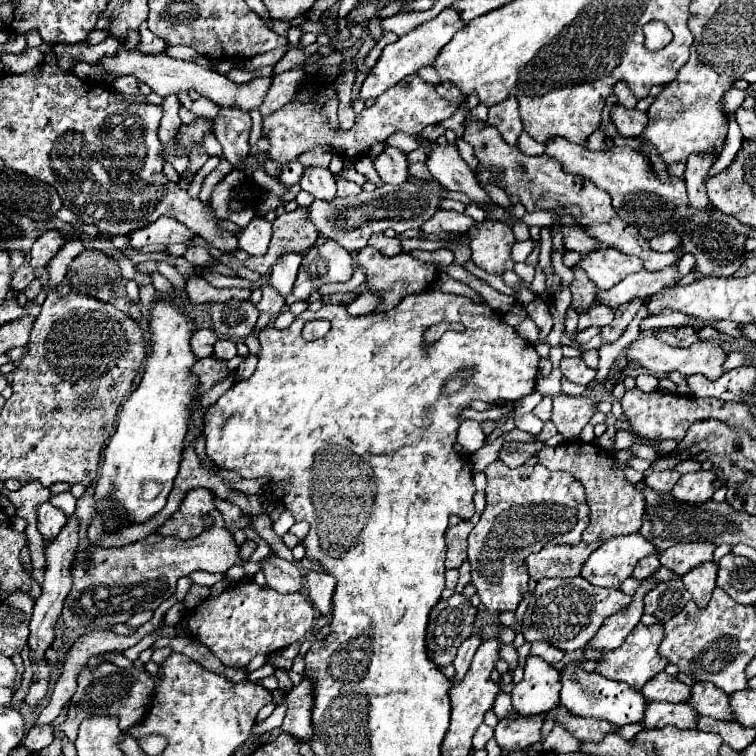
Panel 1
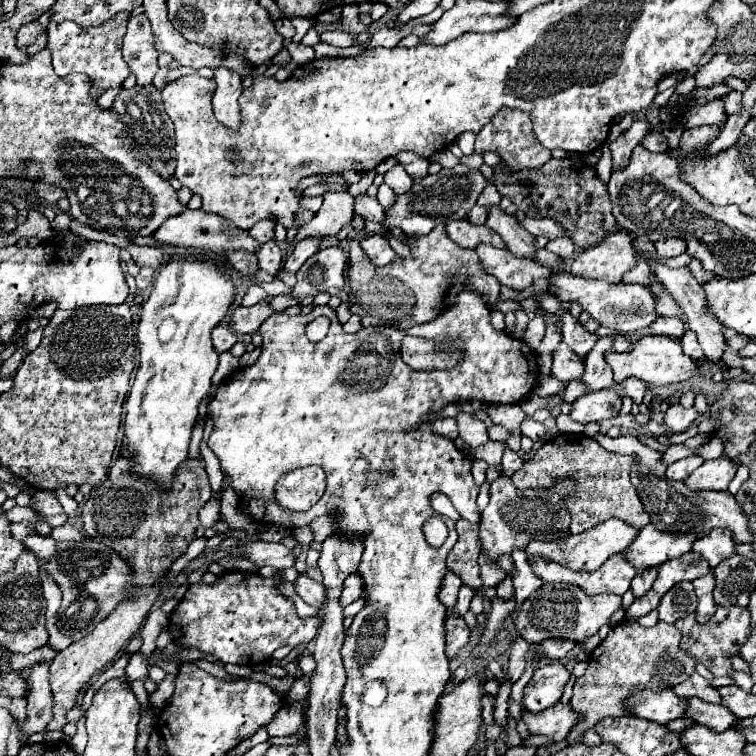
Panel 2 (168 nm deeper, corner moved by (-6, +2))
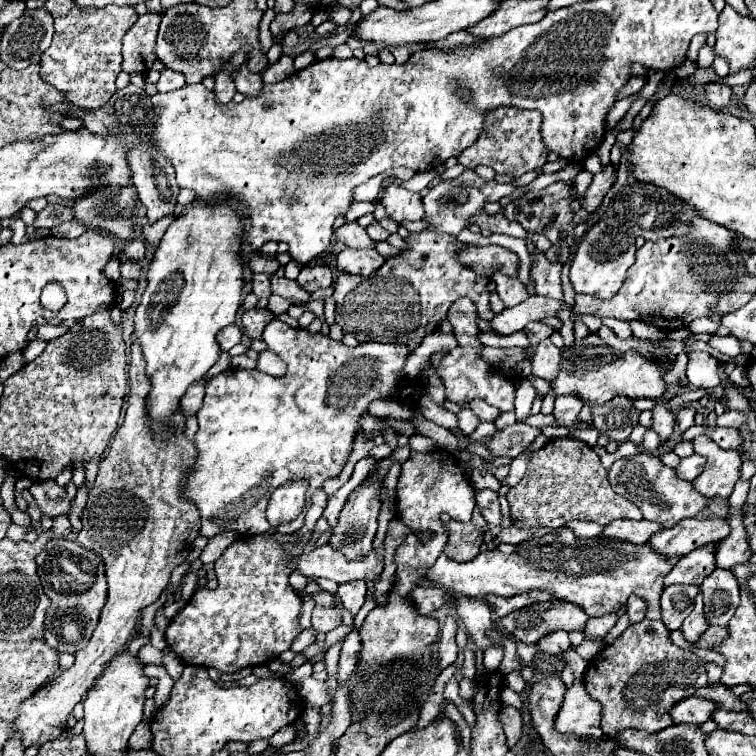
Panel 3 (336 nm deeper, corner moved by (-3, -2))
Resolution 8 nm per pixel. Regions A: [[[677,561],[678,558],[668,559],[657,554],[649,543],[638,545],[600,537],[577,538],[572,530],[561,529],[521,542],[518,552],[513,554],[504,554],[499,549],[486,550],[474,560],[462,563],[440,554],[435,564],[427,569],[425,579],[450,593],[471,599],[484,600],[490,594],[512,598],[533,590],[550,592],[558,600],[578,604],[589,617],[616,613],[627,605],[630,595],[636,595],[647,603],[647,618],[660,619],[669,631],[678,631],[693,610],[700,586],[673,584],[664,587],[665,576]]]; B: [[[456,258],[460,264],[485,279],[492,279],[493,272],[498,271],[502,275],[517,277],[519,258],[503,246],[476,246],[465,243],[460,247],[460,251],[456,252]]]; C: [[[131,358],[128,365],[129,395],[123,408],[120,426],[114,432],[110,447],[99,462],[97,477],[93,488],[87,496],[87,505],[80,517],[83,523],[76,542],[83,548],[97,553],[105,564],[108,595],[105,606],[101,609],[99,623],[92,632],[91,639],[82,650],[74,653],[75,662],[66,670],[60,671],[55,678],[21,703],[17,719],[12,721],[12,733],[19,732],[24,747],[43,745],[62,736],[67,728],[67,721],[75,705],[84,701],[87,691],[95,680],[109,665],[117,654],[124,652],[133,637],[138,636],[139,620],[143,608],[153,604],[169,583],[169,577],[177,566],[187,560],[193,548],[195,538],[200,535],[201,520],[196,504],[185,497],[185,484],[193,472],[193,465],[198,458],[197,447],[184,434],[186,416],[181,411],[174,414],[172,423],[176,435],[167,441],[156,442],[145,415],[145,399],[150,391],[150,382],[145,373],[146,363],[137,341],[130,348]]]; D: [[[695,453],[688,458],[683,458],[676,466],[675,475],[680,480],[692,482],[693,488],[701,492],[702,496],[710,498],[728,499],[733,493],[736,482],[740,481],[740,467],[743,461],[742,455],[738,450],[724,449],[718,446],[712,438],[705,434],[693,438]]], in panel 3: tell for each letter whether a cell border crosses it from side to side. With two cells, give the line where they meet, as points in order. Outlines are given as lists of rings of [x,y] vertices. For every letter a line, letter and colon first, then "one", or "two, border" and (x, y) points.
A: two, border (664, 587), (659, 594), (660, 618)
B: one
C: one
D: two, border (695, 453), (698, 453), (705, 462), (700, 473), (691, 481)

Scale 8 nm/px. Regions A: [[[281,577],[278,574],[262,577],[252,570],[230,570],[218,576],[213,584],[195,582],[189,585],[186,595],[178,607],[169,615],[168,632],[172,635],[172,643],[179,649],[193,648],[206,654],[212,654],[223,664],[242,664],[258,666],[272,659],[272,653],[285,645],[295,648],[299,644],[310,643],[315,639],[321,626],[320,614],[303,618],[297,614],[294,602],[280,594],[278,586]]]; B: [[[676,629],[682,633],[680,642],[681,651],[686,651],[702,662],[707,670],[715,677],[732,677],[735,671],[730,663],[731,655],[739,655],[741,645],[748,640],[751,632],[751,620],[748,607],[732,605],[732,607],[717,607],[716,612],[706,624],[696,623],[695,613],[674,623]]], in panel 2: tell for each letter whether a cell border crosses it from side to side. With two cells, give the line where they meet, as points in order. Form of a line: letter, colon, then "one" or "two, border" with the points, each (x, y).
A: one
B: one

